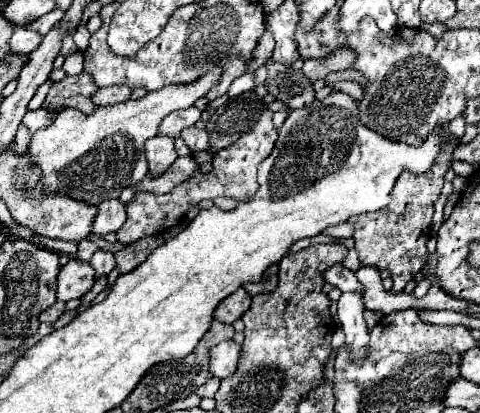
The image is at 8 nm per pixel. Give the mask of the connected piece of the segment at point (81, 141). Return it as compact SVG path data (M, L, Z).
M216 65L200 79L186 85L168 85L164 89L146 93L146 97L110 107L96 107L86 115L76 109L62 109L64 119L56 119L44 131L32 131L28 145L32 163L42 169L42 179L32 189L32 199L42 199L48 193L62 193L90 205L100 205L104 199L120 197L122 189L142 181L148 173L144 143L158 133L160 121L176 111L192 107L202 99L218 81L222 69Z

